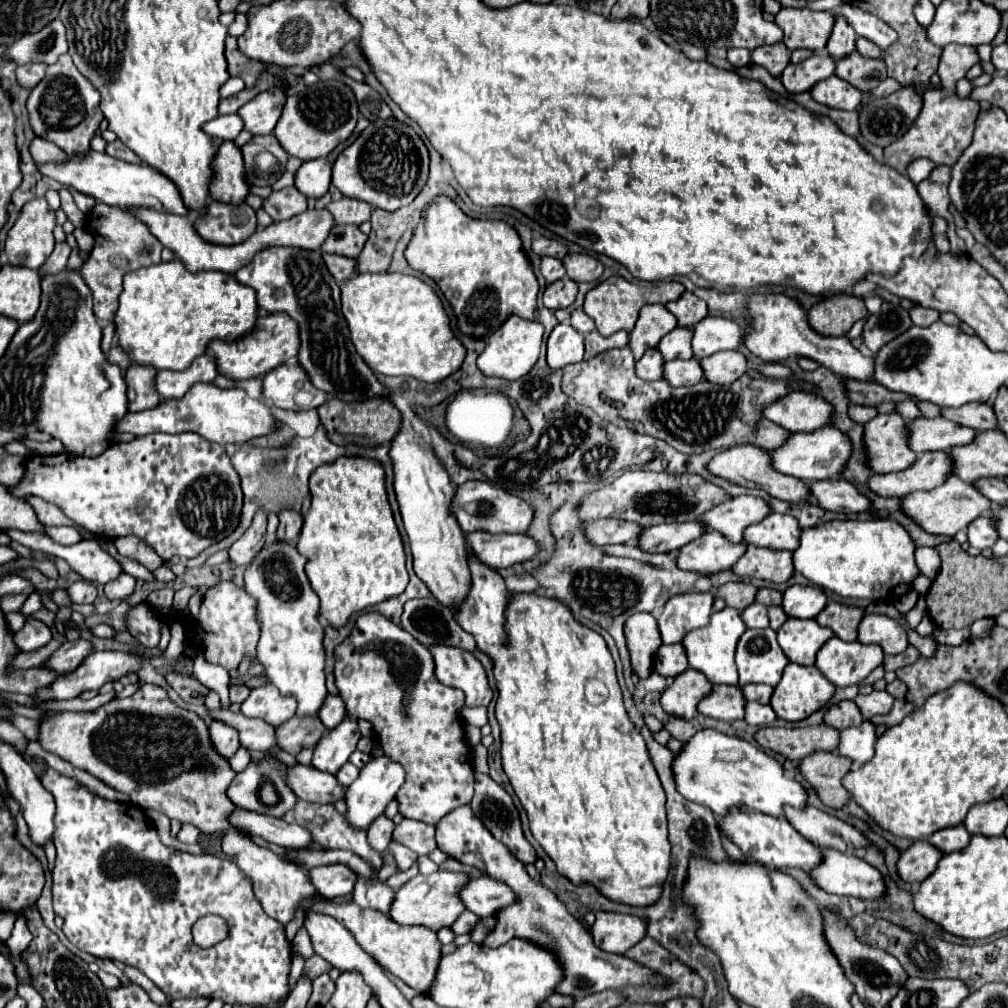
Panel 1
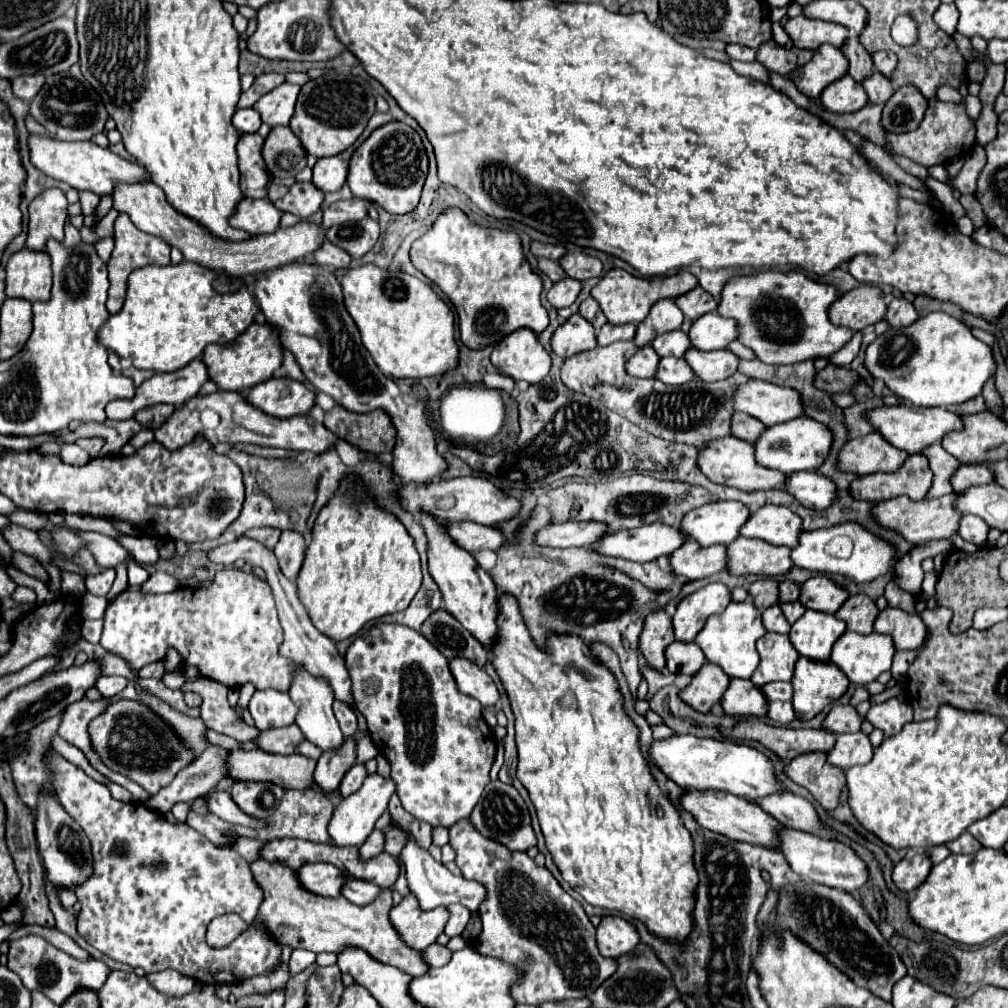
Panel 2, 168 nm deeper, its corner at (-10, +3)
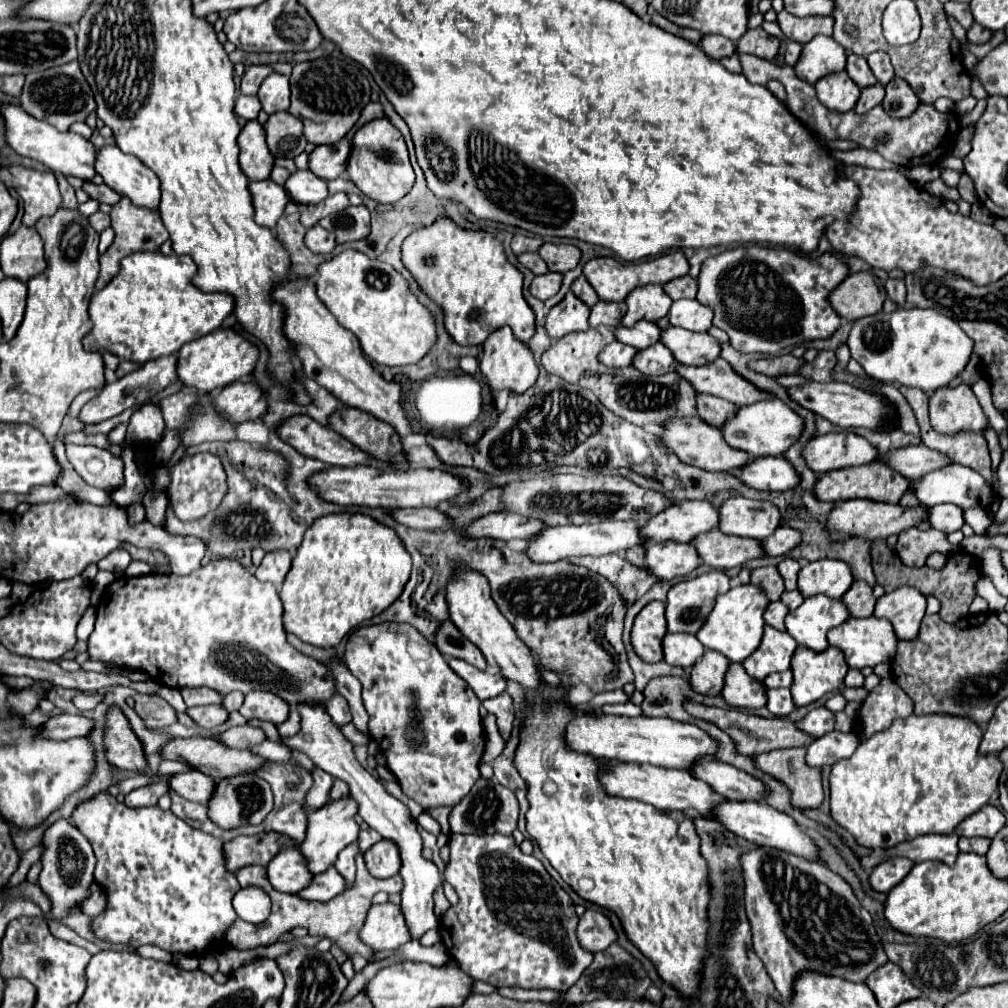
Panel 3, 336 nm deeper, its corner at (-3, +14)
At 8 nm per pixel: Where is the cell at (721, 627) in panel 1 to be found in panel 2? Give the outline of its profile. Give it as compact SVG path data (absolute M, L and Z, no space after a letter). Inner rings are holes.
M750 600L730 602L724 612L720 612L718 616L710 616L702 632L696 636L696 644L702 648L708 662L718 664L730 678L750 678L758 668L760 660L756 642L764 634L766 628L762 626L762 614Z

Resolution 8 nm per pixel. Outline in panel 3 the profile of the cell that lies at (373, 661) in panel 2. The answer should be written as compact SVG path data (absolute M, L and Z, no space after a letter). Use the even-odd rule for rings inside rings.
M383 623L359 627L347 641L345 665L363 685L363 703L369 713L369 735L381 747L389 771L399 781L403 793L423 809L455 807L481 777L479 761L485 749L485 733L479 715L481 699L455 675L447 659L413 625Z

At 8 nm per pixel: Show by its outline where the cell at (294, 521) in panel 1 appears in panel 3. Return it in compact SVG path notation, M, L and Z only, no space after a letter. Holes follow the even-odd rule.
M277 549L277 551L269 551L261 565L257 567L255 571L255 577L259 581L269 581L269 583L275 583L275 585L281 585L289 567L291 567L291 551L285 551L285 549Z

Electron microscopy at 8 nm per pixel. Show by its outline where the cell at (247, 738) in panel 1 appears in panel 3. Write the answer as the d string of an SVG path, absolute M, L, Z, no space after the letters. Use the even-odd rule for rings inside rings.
M223 705L191 707L191 709L187 709L187 715L193 717L205 729L213 729L213 727L225 725L229 721L229 713L227 713L227 709Z

